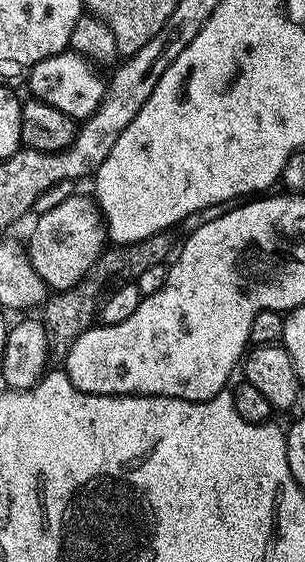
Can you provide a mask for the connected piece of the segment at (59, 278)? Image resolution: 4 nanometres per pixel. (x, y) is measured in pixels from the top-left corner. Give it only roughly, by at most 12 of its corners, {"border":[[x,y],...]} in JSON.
{"border":[[71,194],[38,215],[27,258],[55,292],[105,249],[92,199]]}

